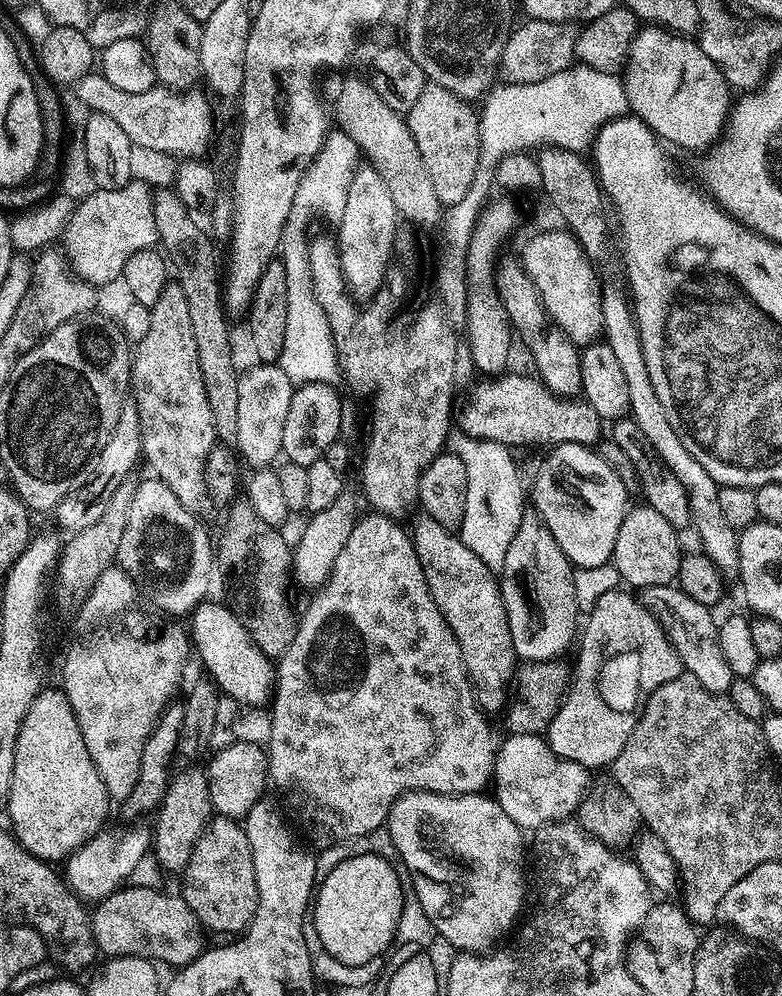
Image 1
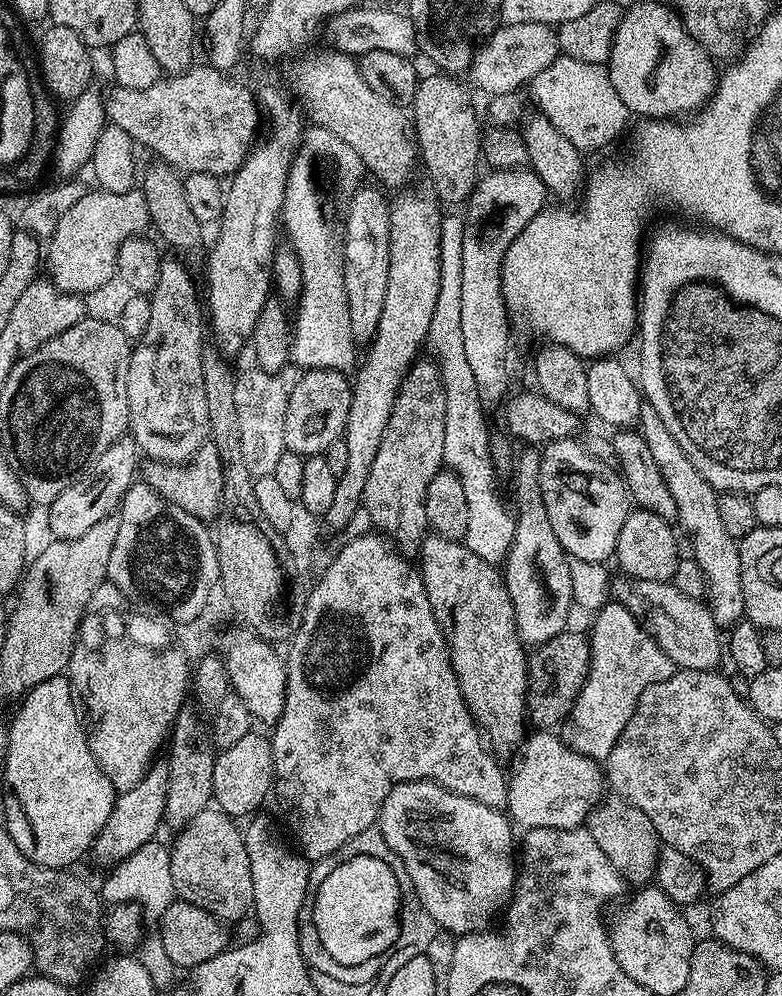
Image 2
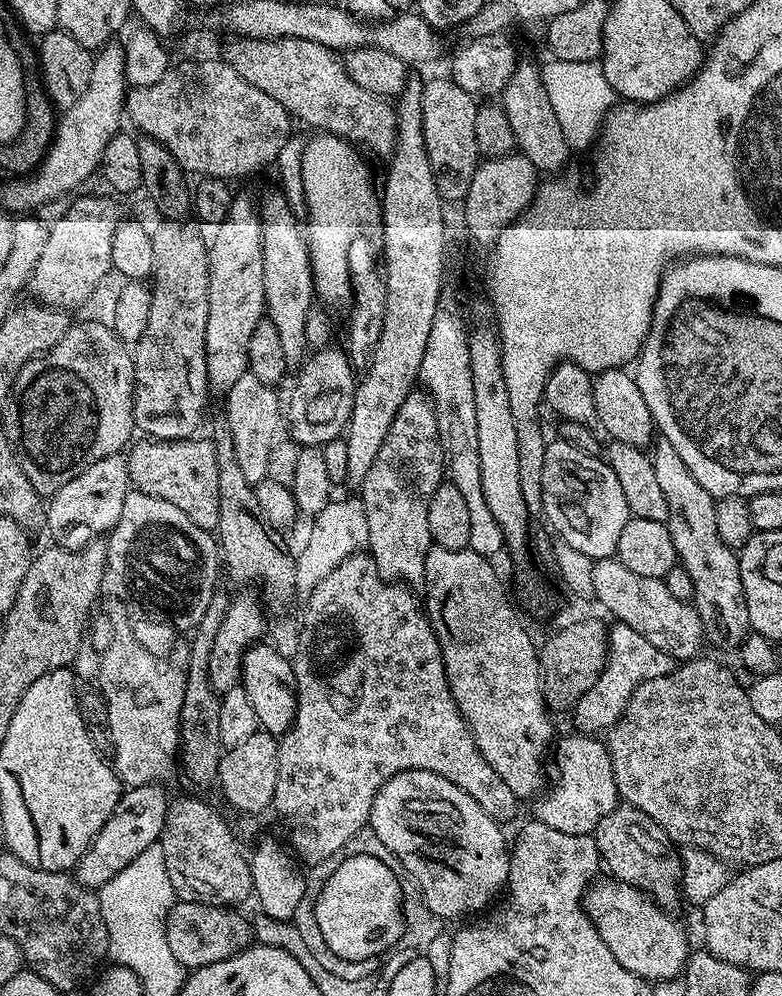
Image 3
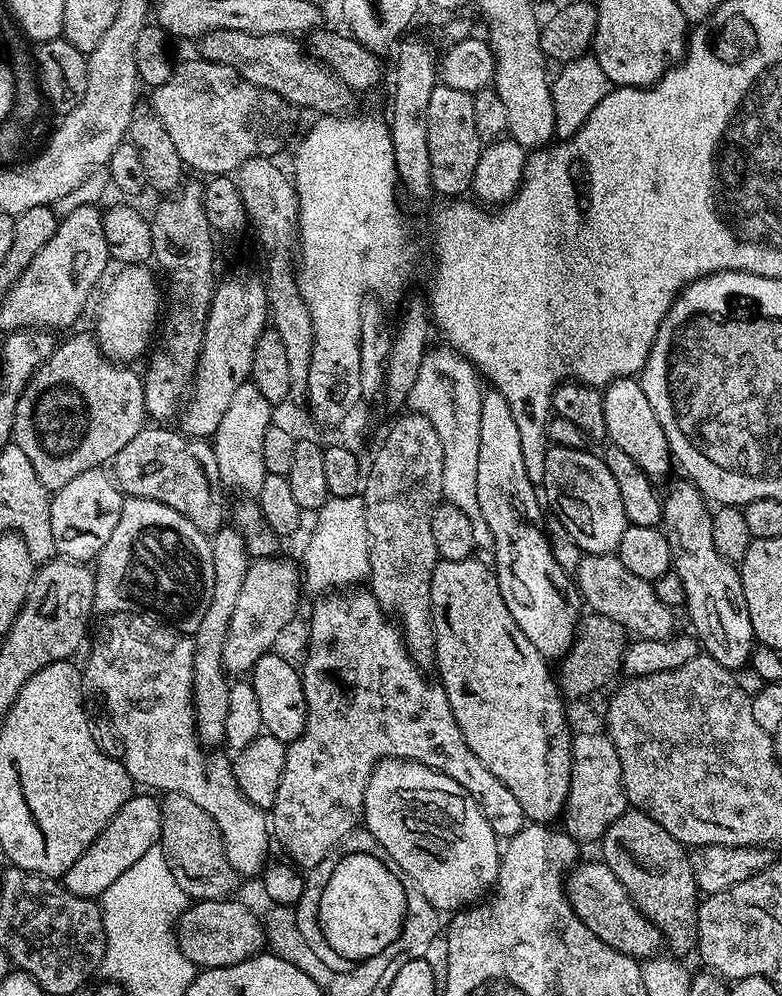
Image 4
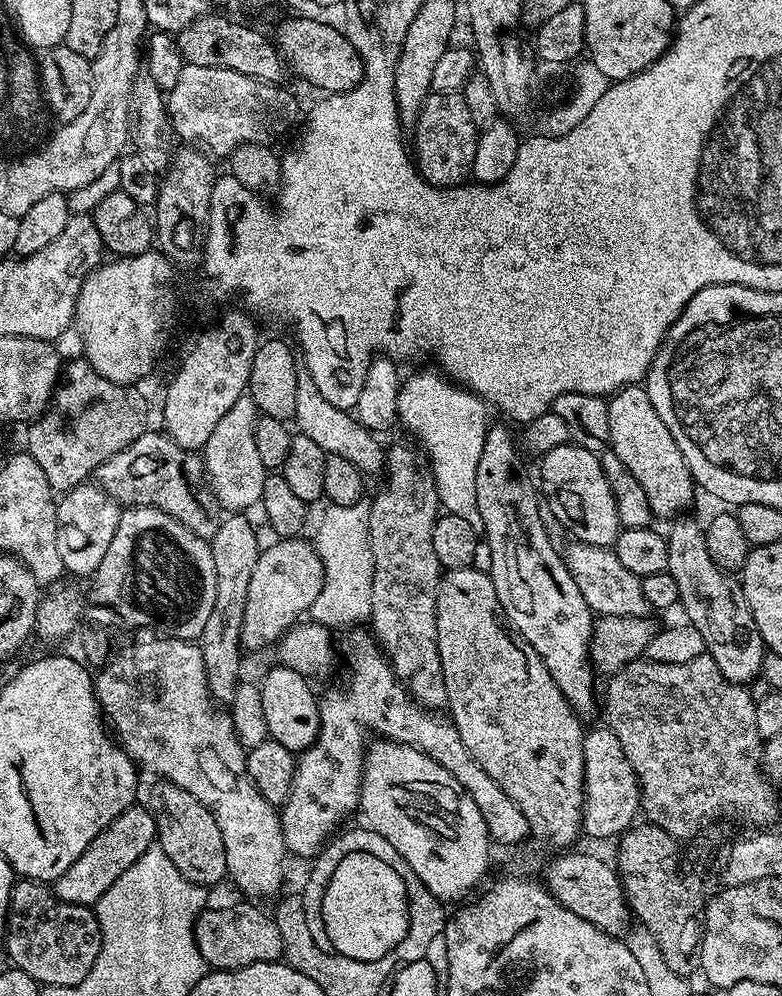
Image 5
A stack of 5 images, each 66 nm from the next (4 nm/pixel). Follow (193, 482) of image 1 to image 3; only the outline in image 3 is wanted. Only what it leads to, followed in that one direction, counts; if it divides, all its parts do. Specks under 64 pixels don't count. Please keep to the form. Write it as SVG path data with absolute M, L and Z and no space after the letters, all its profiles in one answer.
M165 219L164 224L154 228L152 232L152 245L154 246L154 266L152 267L151 279L156 280L156 285L151 285L152 301L150 302L150 314L144 322L144 332L134 344L134 363L136 366L136 394L133 396L134 418L136 428L144 431L145 437L153 440L186 440L197 435L200 423L204 420L204 407L208 404L208 351L206 350L206 318L210 318L210 266L208 265L208 249L206 236L199 232L194 225L184 220Z

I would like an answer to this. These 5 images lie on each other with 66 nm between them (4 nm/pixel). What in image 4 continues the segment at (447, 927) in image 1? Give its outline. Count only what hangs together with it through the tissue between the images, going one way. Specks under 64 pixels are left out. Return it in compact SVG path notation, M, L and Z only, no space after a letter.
M381 760L372 769L370 782L364 791L362 824L382 844L388 860L418 890L422 890L441 914L455 914L477 903L500 876L502 844L494 830L490 830L490 822L486 822L474 798L466 794L454 778L446 778L446 774L430 766L422 766L413 760Z

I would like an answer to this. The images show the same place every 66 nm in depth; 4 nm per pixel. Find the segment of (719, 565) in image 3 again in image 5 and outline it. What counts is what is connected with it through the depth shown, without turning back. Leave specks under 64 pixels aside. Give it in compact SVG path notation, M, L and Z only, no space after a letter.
M680 518L675 521L672 529L667 529L666 539L668 541L668 571L678 582L678 594L680 595L679 607L684 608L687 623L694 625L698 634L702 634L704 647L707 655L714 658L718 670L732 684L751 685L752 679L760 676L760 667L766 655L766 645L758 626L754 622L754 614L750 614L750 606L746 602L743 583L735 575L722 571L710 558L710 550L706 550L704 541L704 528L696 525L692 520Z

